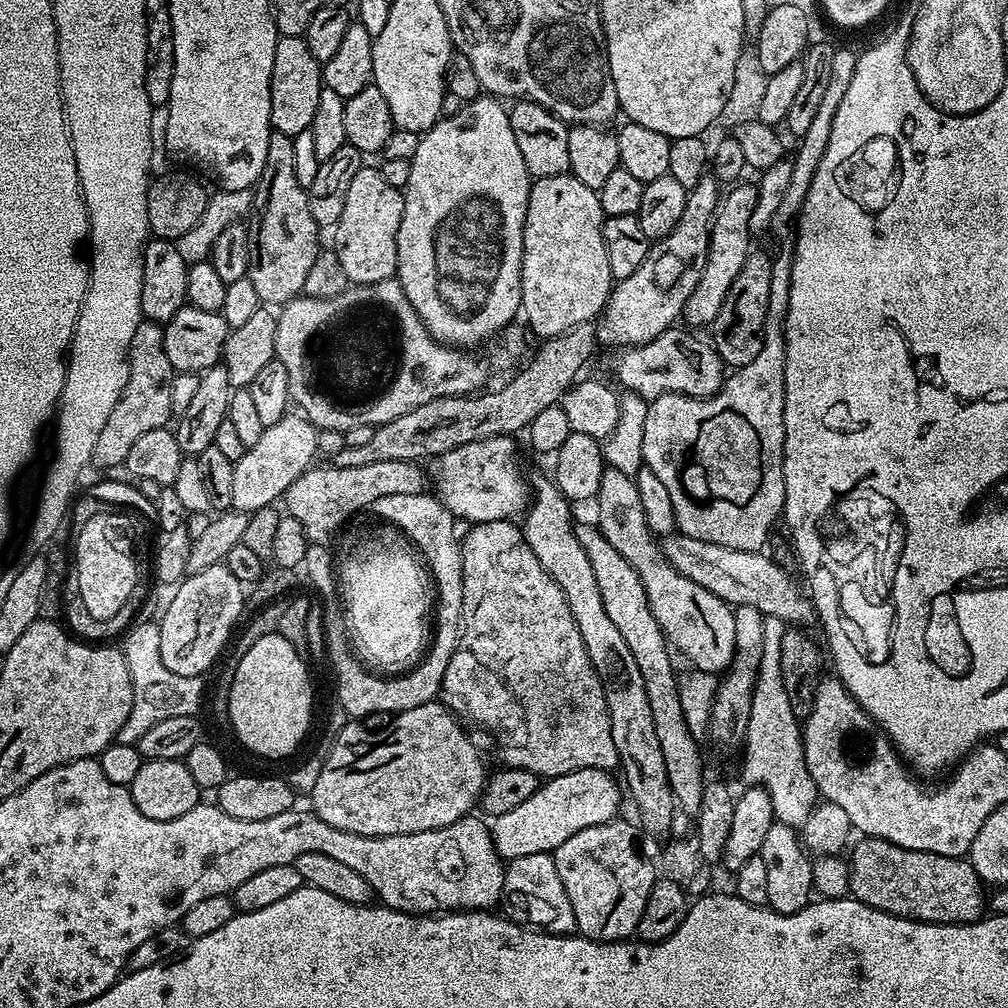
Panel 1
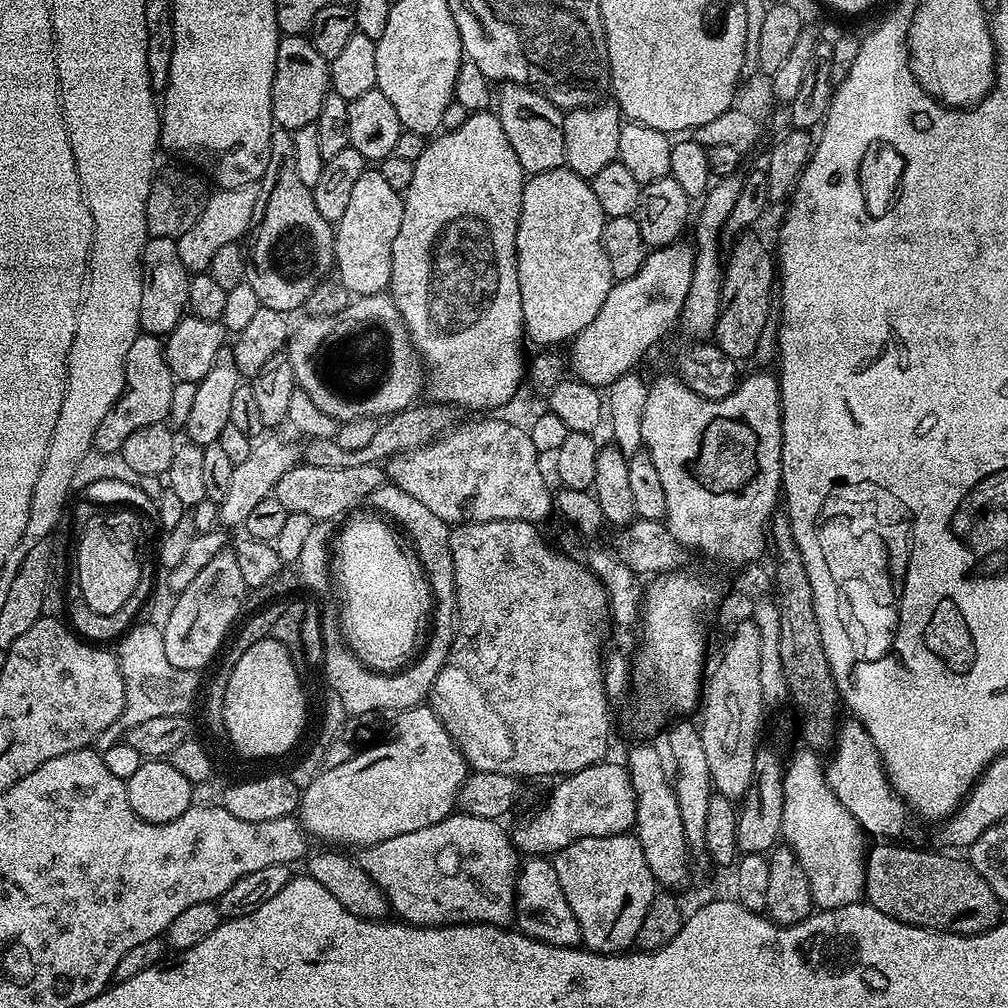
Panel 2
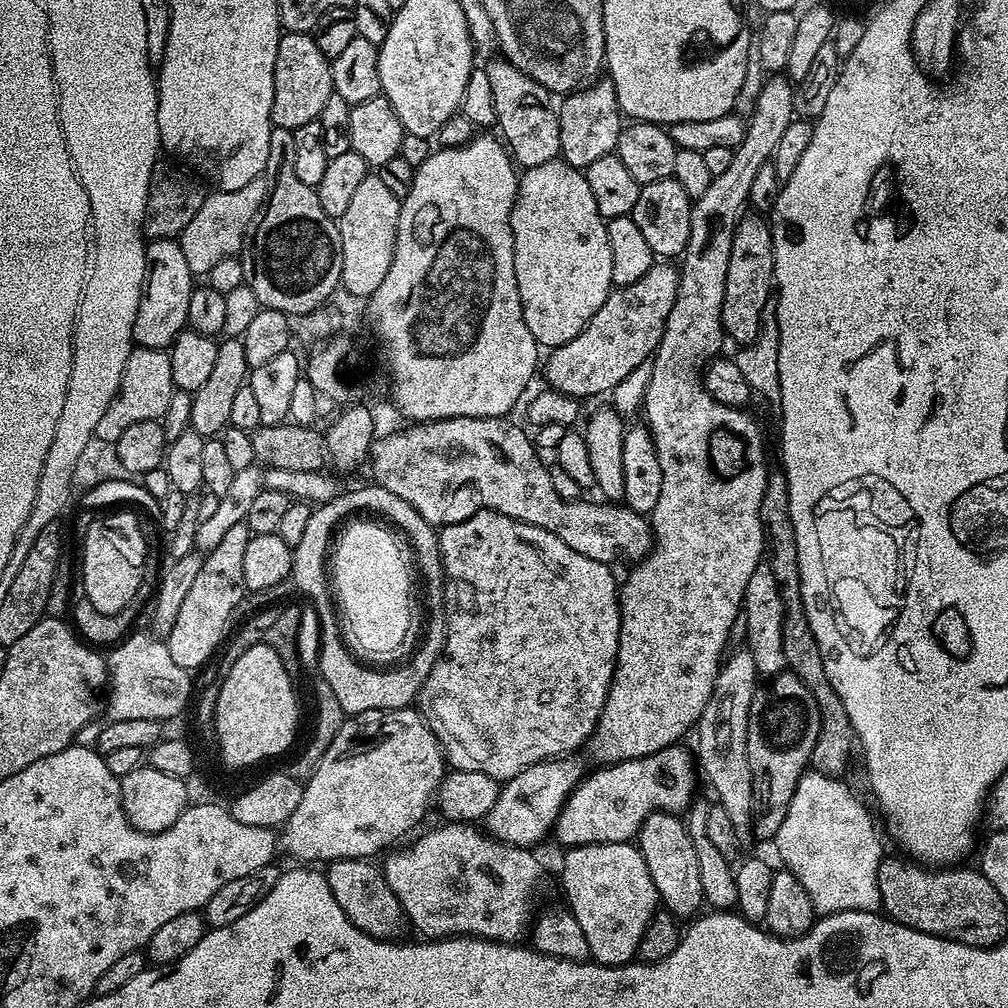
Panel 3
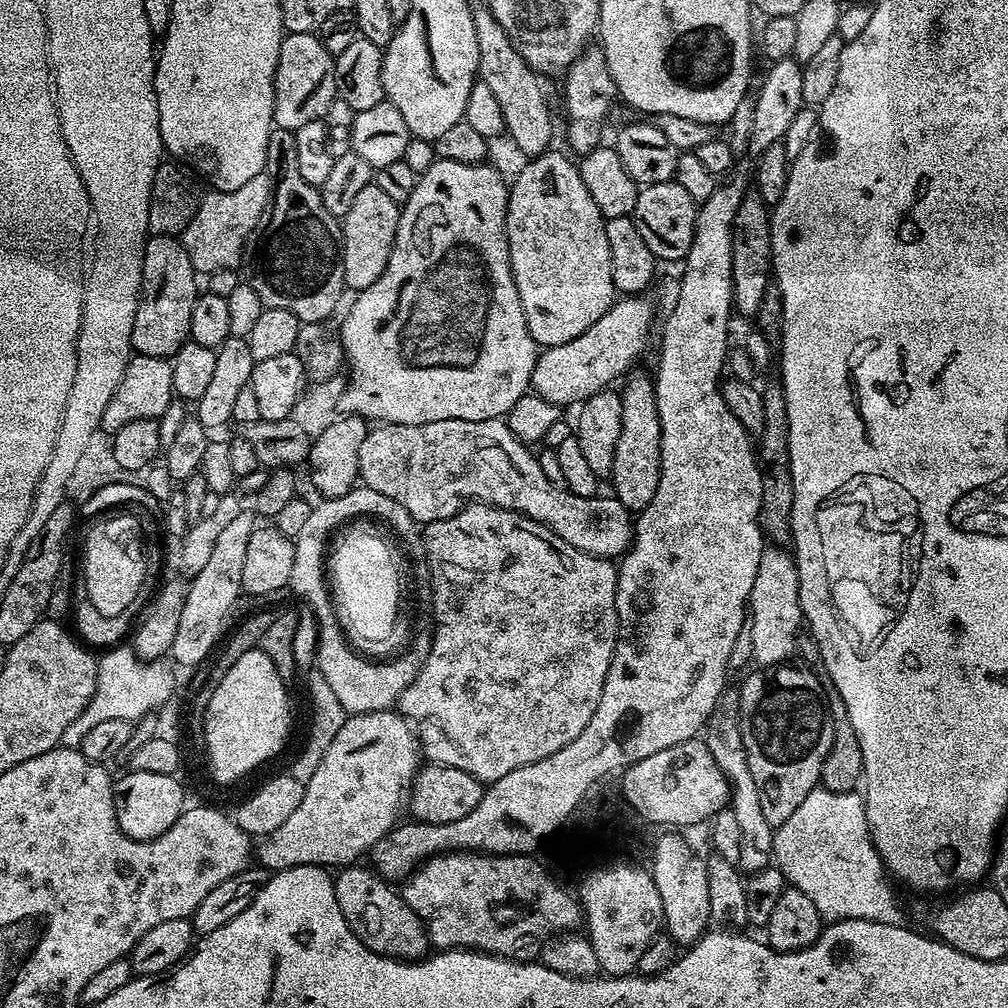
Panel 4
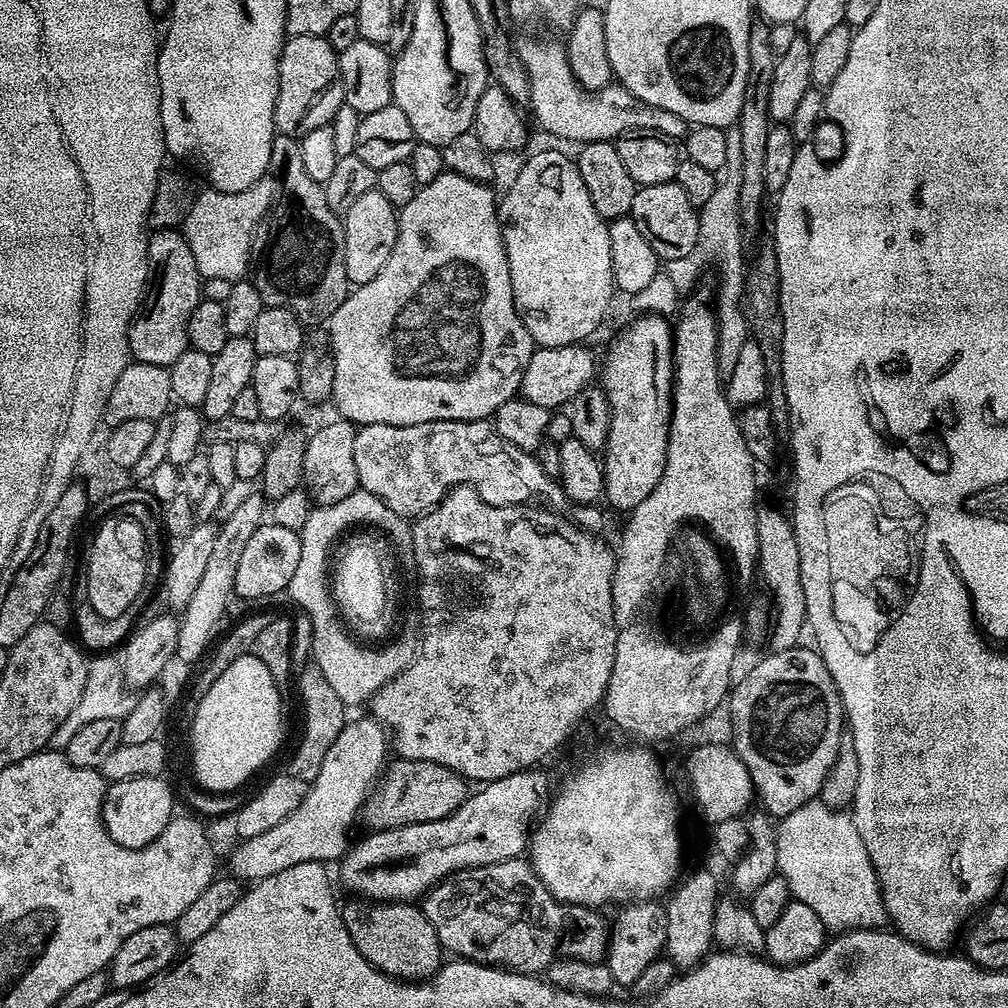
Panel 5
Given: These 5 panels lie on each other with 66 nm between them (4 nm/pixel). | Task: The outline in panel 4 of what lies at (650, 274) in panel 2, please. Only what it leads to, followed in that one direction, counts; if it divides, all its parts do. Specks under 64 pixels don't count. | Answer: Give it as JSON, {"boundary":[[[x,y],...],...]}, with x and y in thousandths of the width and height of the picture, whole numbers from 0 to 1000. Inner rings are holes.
{"boundary":[[[636,292],[612,297],[585,327],[558,343],[540,345],[533,352],[528,368],[527,388],[547,401],[571,403],[610,382],[607,380],[624,368],[622,365],[638,351],[643,341],[643,328],[647,325],[647,302],[643,296]]]}

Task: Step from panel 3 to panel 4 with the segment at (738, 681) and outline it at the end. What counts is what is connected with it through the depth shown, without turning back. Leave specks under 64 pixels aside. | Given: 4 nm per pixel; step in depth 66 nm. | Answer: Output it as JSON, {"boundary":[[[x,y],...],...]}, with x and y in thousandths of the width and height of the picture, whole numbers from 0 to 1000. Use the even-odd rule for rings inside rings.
{"boundary":[[[719,685],[702,713],[700,725],[696,733],[701,738],[704,748],[708,748],[708,756],[716,764],[716,768],[726,780],[724,800],[728,804],[728,815],[732,815],[734,824],[734,855],[735,866],[745,867],[763,860],[767,856],[766,830],[768,818],[760,815],[756,808],[756,792],[752,792],[752,780],[748,780],[748,772],[744,768],[742,749],[736,740],[734,727],[734,688],[730,685]]]}

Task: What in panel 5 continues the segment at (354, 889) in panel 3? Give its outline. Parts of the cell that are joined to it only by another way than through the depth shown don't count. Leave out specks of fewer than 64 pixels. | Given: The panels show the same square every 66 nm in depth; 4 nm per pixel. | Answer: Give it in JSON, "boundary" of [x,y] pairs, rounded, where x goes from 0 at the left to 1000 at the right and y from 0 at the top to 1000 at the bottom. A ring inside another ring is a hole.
{"boundary":[[[349,891],[344,898],[340,898],[341,918],[351,935],[355,938],[355,946],[363,950],[377,964],[391,968],[402,974],[420,974],[436,962],[438,955],[438,941],[435,935],[435,927],[431,915],[423,911],[420,900],[413,895],[366,895],[360,891]]]}

